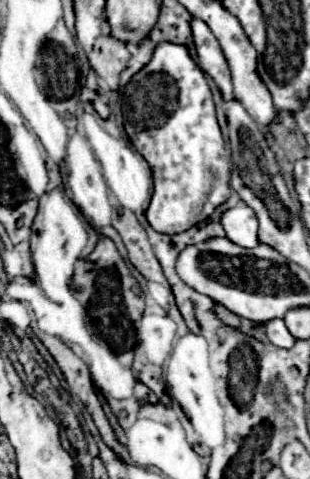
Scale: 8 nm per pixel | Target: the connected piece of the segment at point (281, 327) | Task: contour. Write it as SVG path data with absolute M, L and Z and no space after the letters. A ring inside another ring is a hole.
M272 319L266 323L266 335L270 339L272 345L276 347L284 347L284 349L290 349L294 345L294 337L290 335L286 323L282 319Z

